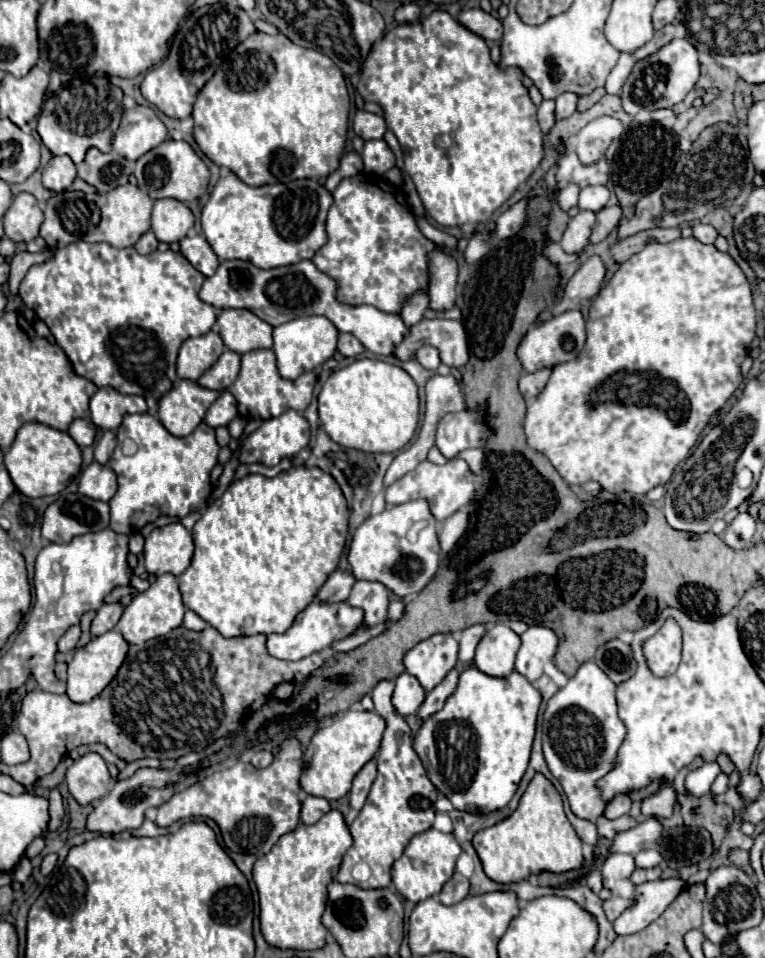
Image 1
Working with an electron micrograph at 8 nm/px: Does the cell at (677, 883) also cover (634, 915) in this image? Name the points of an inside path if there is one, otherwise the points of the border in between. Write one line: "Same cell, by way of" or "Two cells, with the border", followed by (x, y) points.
Same cell, by way of (656, 899)

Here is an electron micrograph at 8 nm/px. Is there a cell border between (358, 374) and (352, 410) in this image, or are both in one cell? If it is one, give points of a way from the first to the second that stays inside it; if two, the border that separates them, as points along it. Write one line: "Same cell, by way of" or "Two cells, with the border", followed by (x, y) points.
Same cell, by way of (357, 393)

